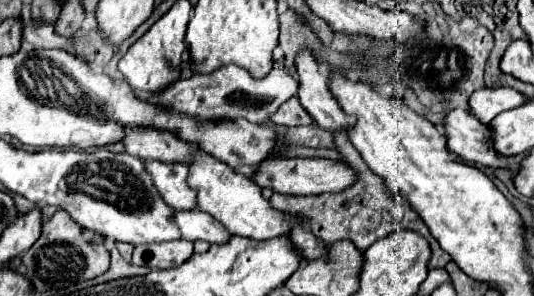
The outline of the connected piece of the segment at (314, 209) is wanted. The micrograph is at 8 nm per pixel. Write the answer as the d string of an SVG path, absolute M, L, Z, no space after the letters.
M333 132L332 136L339 153L343 155L343 159L351 161L351 165L359 171L359 181L341 193L323 193L323 195L311 195L311 197L273 193L273 197L269 201L279 211L285 211L291 215L295 215L295 213L303 215L307 219L313 235L323 239L325 245L333 245L335 241L349 239L361 251L365 251L377 239L389 235L391 231L397 231L401 227L405 199L401 199L399 195L395 197L395 193L387 187L387 183L379 175L375 175L371 169L367 169L367 165L363 165L363 159L357 150L353 149L353 145L348 140L347 132Z

